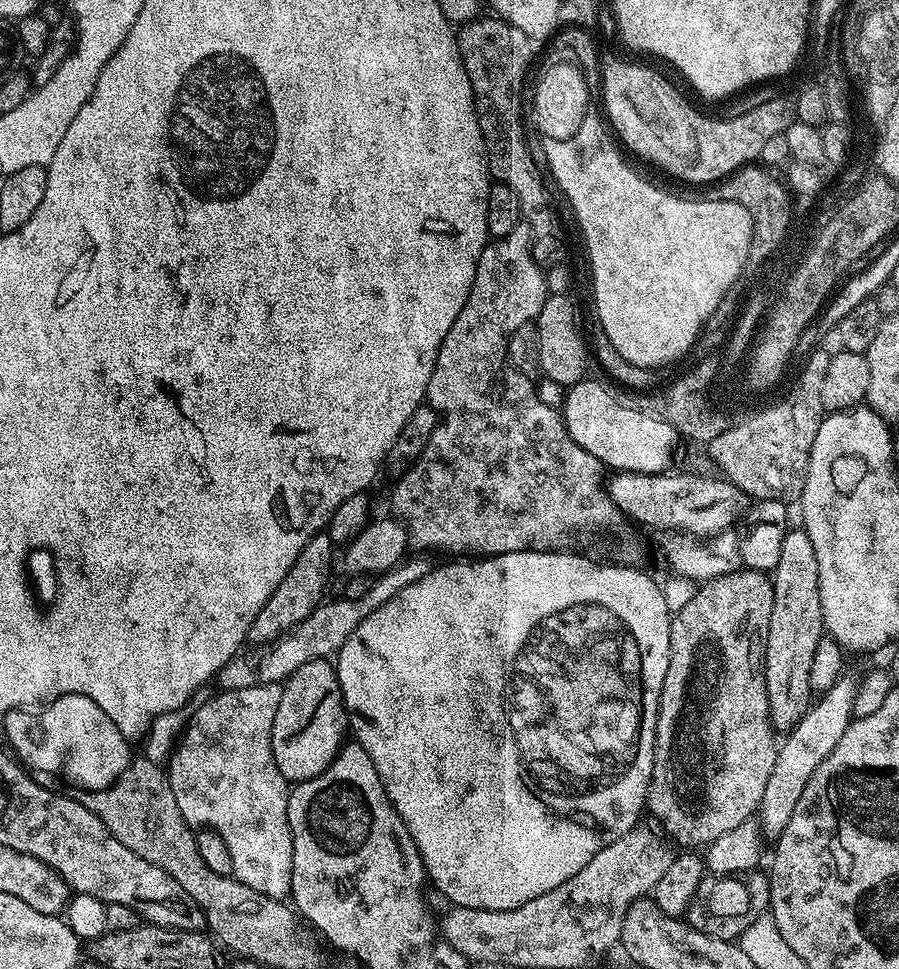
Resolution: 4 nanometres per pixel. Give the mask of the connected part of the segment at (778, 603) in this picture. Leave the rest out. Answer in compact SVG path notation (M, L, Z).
M793 527L786 538L782 538L782 554L778 558L778 566L770 573L770 579L774 590L774 610L770 610L770 626L764 641L768 716L777 733L787 734L808 713L813 703L810 662L814 662L814 649L826 632L818 590L816 555L803 527Z

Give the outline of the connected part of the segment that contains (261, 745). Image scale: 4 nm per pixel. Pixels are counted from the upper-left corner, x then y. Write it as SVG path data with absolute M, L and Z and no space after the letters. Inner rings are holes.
M256 684L246 690L230 690L229 692L217 691L217 696L213 700L208 700L197 712L191 713L190 719L166 764L168 781L174 790L174 798L178 802L178 810L182 810L185 820L197 822L205 820L207 827L213 832L217 832L226 842L226 850L230 850L232 859L232 875L237 880L241 880L250 890L258 890L258 894L266 894L275 900L284 900L292 890L292 831L288 821L288 794L290 791L289 781L285 780L275 764L274 754L271 748L271 727L274 726L274 716L278 711L280 698L280 684Z

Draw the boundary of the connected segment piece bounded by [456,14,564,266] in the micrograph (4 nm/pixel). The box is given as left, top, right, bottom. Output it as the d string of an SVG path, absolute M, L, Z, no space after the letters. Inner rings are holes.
M487 15L459 25L456 44L472 83L476 117L484 139L484 154L488 158L488 172L493 181L514 190L523 223L532 228L534 262L548 266L557 259L556 251L560 248L564 232L560 229L559 218L552 213L548 188L544 185L545 173L530 154L529 137L524 136L524 120L520 117L520 91L524 88L524 71L532 60L534 44L526 34L522 34L522 30L518 30L518 26L508 24L495 15Z

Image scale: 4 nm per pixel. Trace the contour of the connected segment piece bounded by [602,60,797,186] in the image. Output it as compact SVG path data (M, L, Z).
M612 60L603 65L603 72L602 112L618 140L620 135L619 143L685 184L711 186L739 168L759 161L762 146L774 135L784 134L797 121L786 96L782 100L764 102L749 113L733 118L731 123L713 123L701 119L695 107L674 87L669 87L669 83L652 72L643 72L640 62L623 64L620 60Z

